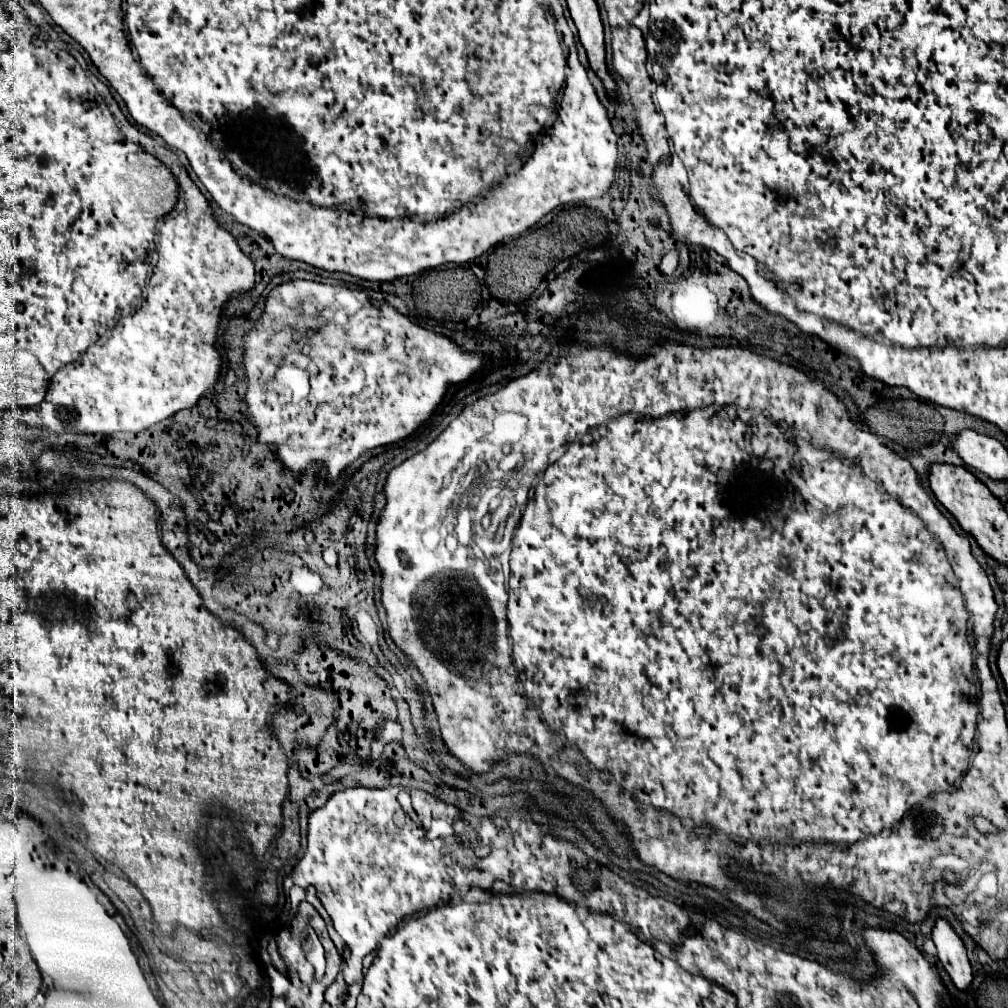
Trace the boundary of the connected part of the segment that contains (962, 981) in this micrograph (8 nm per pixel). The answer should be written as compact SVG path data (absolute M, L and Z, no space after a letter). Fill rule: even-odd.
M938 919L932 931L932 941L938 951L938 959L944 965L946 973L950 975L952 983L960 991L968 991L972 983L972 967L966 957L966 949L962 939L954 933L946 919Z

